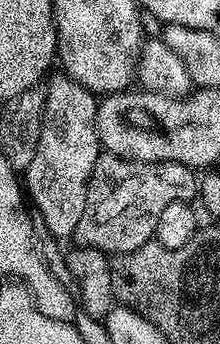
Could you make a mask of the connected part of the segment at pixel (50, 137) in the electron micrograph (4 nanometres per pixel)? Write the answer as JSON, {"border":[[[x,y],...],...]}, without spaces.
{"border":[[[70,76],[62,77],[52,77],[46,83],[43,127],[37,152],[25,171],[25,190],[33,206],[35,201],[44,228],[55,238],[70,239],[77,228],[77,220],[81,220],[81,212],[85,212],[87,185],[101,153],[95,127],[99,102],[96,95],[80,82]]]}

